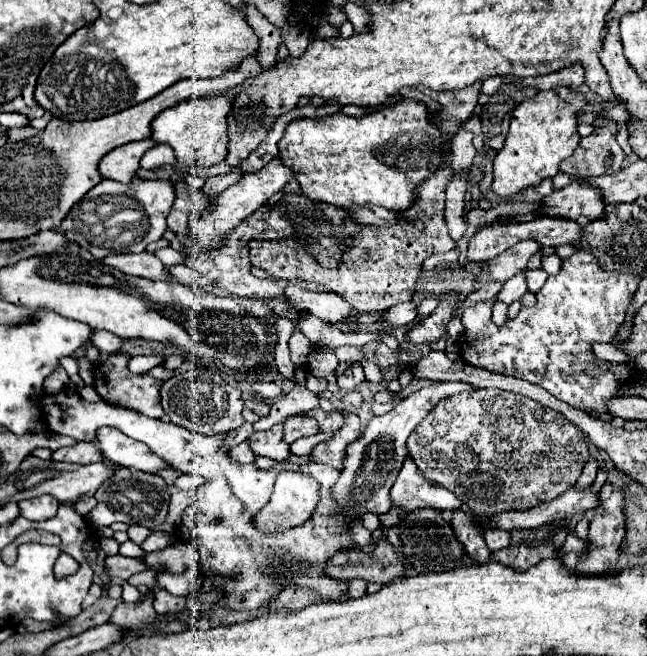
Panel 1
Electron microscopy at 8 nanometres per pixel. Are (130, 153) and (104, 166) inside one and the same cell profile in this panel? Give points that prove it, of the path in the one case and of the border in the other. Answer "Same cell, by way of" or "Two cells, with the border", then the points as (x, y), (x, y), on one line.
Same cell, by way of (116, 157)

